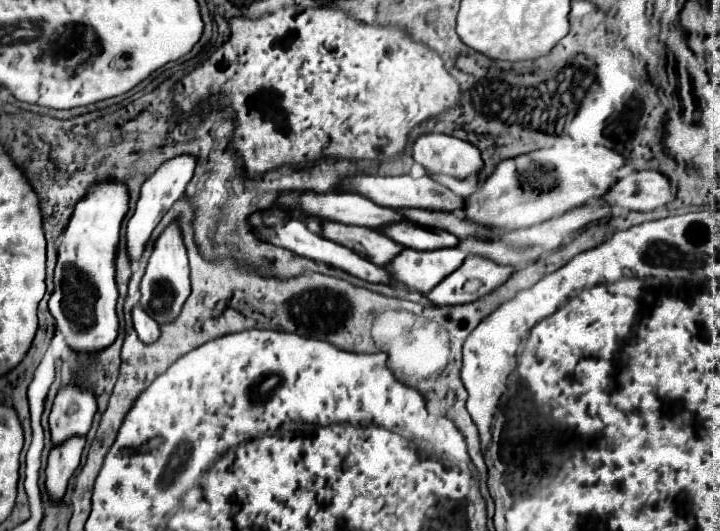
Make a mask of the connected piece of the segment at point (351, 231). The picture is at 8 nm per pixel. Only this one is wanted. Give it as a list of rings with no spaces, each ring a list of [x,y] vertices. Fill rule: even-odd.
[[[324,220],[322,236],[354,250],[356,254],[368,258],[376,266],[386,266],[388,260],[392,260],[392,256],[396,256],[396,252],[404,248],[396,244],[394,240],[386,238],[380,230],[364,228],[364,226],[350,226],[350,224],[332,222],[332,220]]]

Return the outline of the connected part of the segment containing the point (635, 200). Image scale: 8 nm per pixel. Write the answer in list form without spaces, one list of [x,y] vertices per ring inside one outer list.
[[[656,170],[632,172],[604,196],[608,204],[628,210],[656,210],[676,198],[676,184]]]

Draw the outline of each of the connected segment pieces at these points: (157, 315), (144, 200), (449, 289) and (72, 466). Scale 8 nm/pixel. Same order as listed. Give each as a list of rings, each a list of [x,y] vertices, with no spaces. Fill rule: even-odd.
[[[174,220],[154,242],[146,274],[142,278],[142,298],[140,308],[144,308],[158,324],[174,320],[180,314],[184,300],[190,296],[190,268],[188,268],[188,252],[182,240],[182,232],[178,220]]]
[[[180,154],[180,156],[174,156],[170,160],[166,160],[144,184],[142,184],[142,192],[140,192],[140,200],[136,204],[136,210],[134,210],[134,216],[130,218],[128,222],[128,228],[126,228],[126,242],[128,242],[128,254],[130,258],[136,262],[152,234],[152,230],[156,228],[156,224],[162,220],[162,216],[170,210],[170,206],[184,194],[188,182],[192,180],[192,174],[194,174],[194,168],[196,168],[196,162],[198,158],[192,156],[192,154]]]
[[[468,256],[468,260],[464,260],[456,272],[452,272],[452,276],[444,278],[428,294],[428,300],[434,306],[458,306],[474,302],[496,290],[512,272],[512,266],[500,266],[482,256]]]
[[[74,434],[50,450],[48,466],[46,466],[46,490],[54,500],[60,500],[64,496],[68,480],[80,464],[84,444],[86,438]]]

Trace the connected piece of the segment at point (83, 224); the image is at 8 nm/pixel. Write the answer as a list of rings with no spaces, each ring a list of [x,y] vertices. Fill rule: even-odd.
[[[104,178],[92,184],[88,188],[86,196],[74,206],[72,218],[62,232],[62,240],[58,246],[58,264],[54,270],[54,294],[48,302],[48,308],[52,316],[56,318],[58,330],[64,334],[66,344],[78,352],[96,352],[106,346],[110,346],[118,334],[118,316],[116,316],[116,282],[114,282],[114,262],[116,262],[116,250],[118,250],[118,238],[120,238],[120,226],[128,212],[128,186],[120,180]]]

